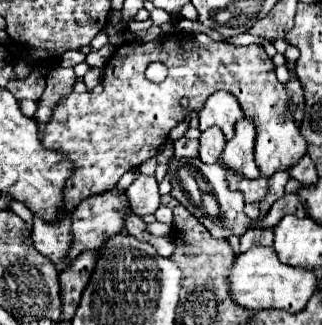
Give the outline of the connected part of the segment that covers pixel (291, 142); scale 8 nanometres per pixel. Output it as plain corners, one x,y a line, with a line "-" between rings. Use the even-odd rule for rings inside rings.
176,33
148,43
126,41
118,45
104,67
102,93
94,97
88,91
72,91
56,105
44,129
42,145
74,161
74,171
62,191
66,211
74,211
80,201
92,195
112,191
126,171
156,157
168,133
190,113
200,111
206,99
218,89
232,93
244,109
244,115
252,119
256,127
254,155
258,169
266,177
278,169
290,169
290,165
306,155
306,139
294,123
288,107
290,95
276,79
274,69
262,45
232,45
214,41
206,33
-
152,61
162,61
168,67
168,77
162,83
144,79
144,71
-
182,99
188,101
188,107
182,105

